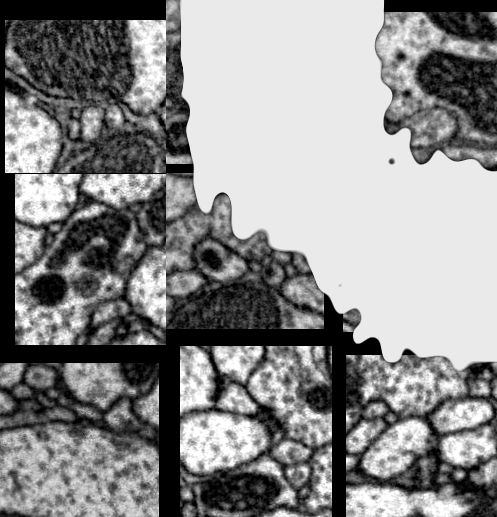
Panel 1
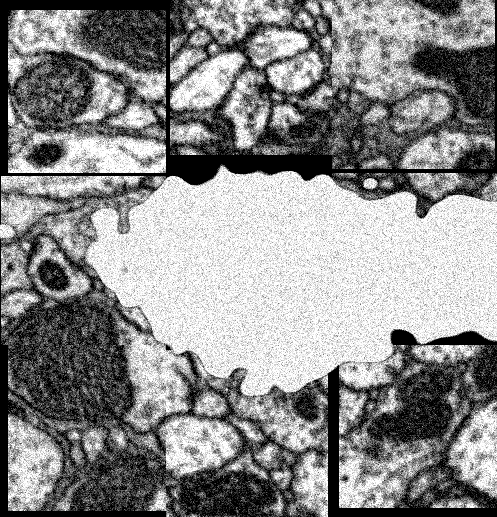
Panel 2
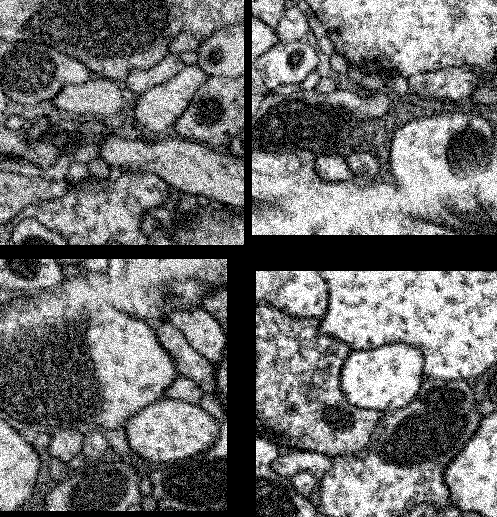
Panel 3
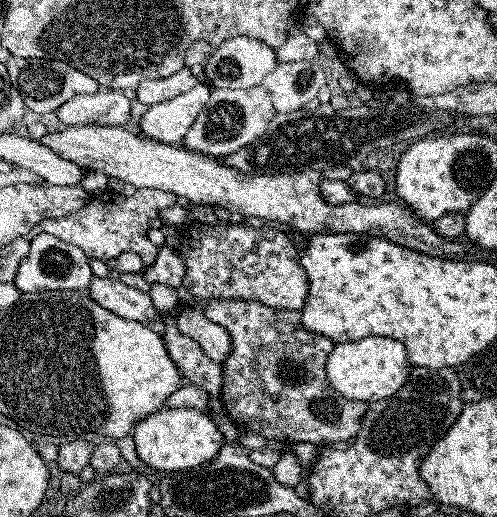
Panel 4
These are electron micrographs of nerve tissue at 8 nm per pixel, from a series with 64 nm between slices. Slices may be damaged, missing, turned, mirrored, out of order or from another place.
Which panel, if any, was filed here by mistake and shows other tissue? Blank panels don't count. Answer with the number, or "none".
none

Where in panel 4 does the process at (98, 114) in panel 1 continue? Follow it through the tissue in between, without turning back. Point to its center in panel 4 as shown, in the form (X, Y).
(73, 456)

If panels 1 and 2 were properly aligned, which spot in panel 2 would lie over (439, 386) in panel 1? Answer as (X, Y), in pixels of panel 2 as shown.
(263, 15)

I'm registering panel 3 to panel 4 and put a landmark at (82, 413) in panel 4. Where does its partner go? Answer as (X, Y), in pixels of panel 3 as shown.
(70, 404)

